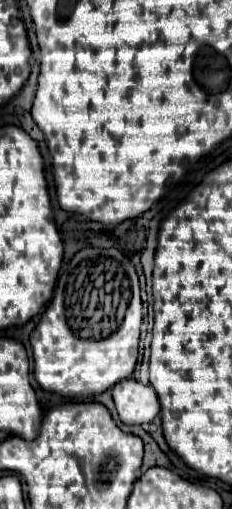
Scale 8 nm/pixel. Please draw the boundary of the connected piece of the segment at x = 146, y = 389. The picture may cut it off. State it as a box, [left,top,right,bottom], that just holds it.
[112,379,160,425]

